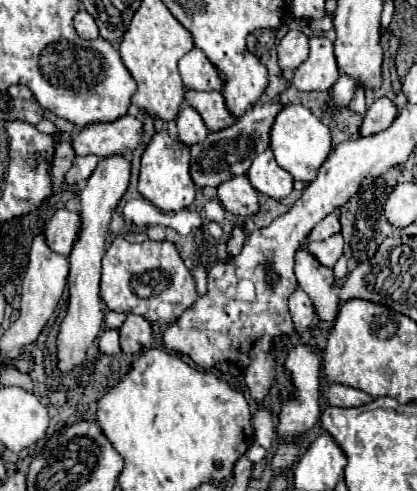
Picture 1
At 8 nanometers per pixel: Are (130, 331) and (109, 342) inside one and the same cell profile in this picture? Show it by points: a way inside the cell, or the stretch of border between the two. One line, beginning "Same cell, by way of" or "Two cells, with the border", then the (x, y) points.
Two cells, with the border (118, 329), (122, 354)

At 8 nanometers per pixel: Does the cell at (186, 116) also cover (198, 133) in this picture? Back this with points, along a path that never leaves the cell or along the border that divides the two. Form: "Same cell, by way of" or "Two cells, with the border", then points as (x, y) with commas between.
Same cell, by way of (200, 133)

